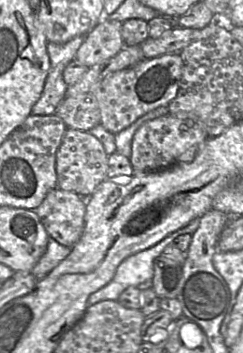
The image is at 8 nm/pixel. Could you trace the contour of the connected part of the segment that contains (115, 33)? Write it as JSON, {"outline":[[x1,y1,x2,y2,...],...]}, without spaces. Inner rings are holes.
{"outline":[[103,18,86,36,78,49,75,61,91,68,116,54,125,47,122,22]]}

